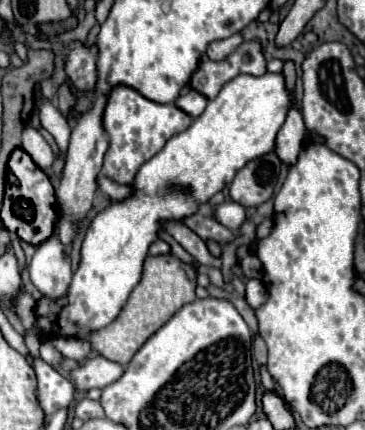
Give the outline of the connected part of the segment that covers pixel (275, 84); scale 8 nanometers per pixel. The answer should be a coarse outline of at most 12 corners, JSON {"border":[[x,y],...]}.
{"border":[[283,74],[237,76],[93,218],[39,338],[121,314],[163,220],[271,152]]}

